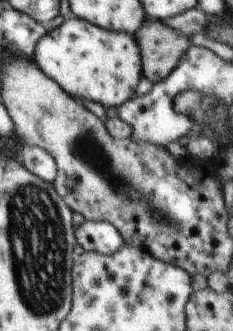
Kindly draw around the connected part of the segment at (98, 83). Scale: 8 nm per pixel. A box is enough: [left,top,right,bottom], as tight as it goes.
[33,17,143,110]

